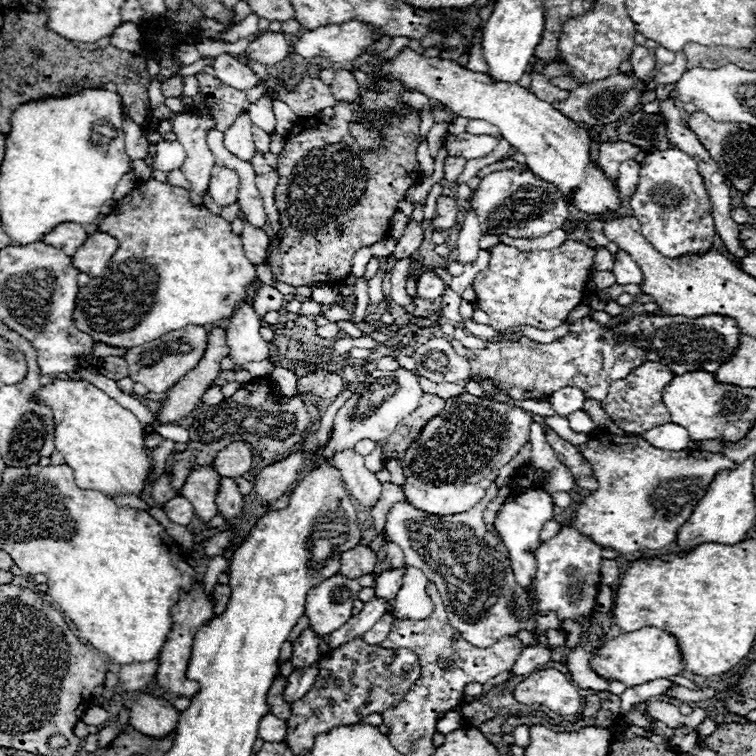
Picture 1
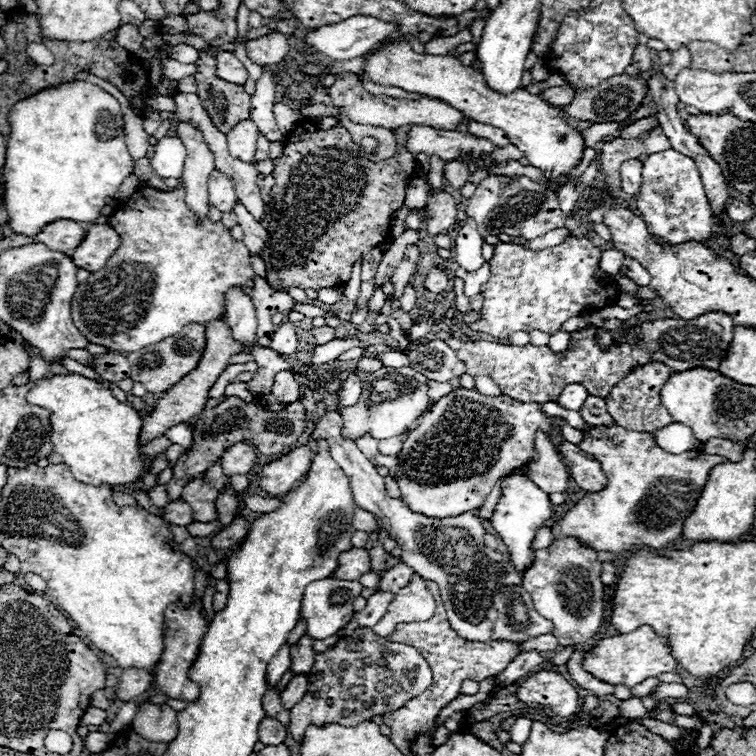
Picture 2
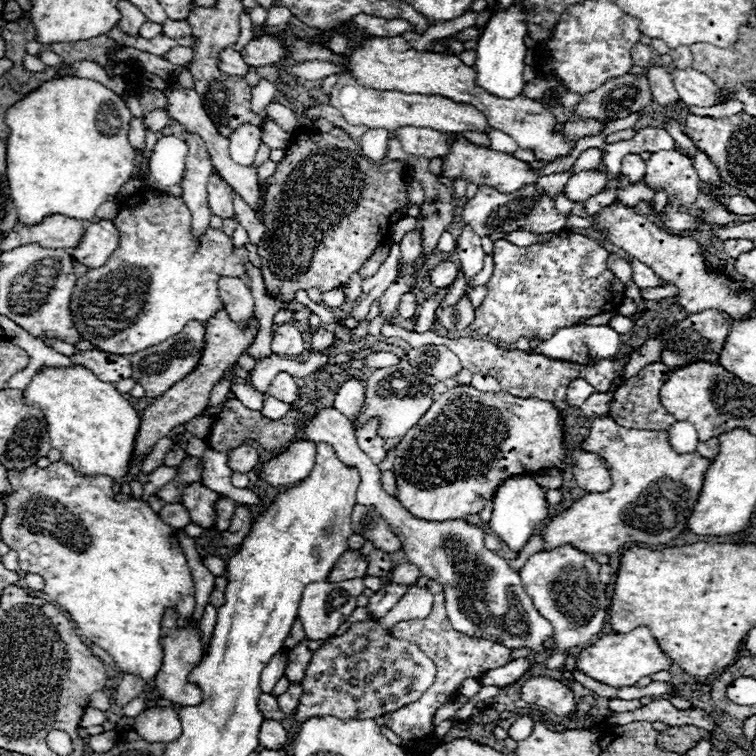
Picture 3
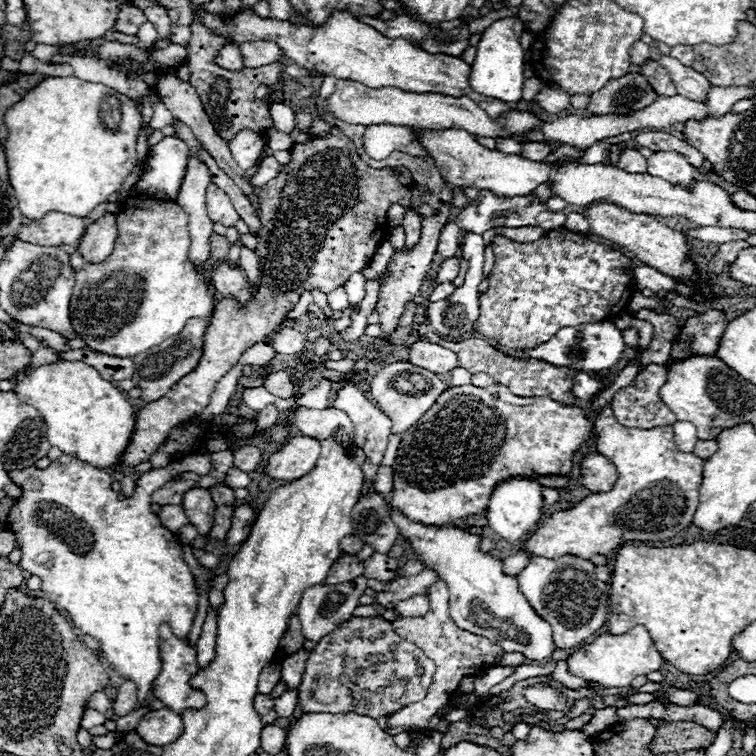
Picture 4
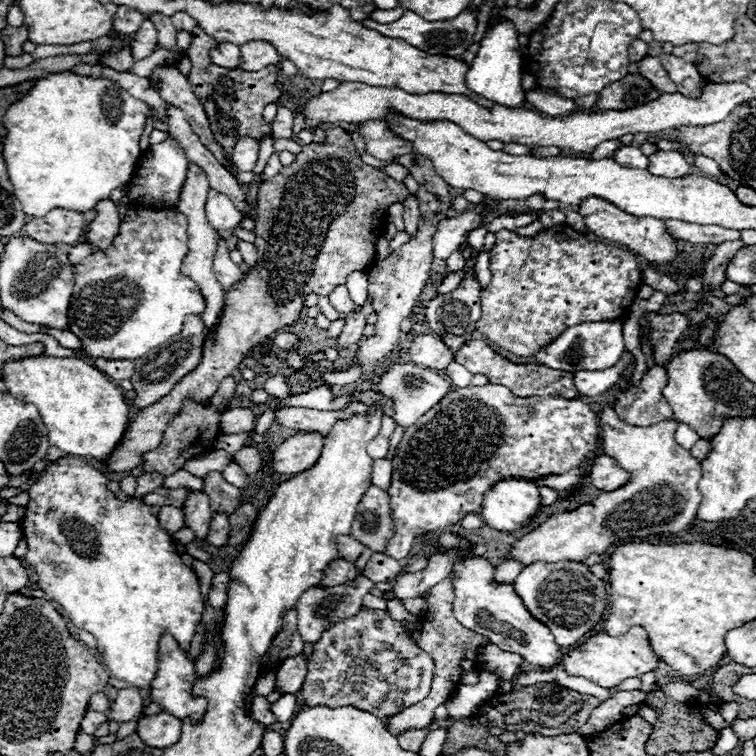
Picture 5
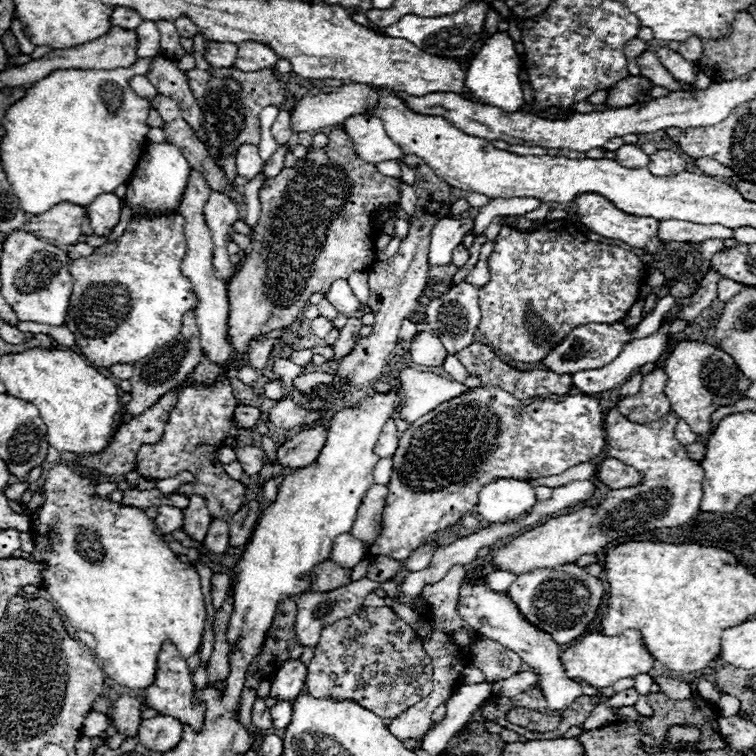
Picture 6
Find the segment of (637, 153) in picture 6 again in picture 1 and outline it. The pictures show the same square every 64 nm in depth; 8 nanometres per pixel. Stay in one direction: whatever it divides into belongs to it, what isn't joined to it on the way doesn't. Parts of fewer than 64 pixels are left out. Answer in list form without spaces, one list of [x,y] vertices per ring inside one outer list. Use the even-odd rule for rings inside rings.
[[[628,160],[628,162],[620,164],[620,174],[616,178],[616,186],[618,186],[622,196],[632,196],[636,192],[638,178],[640,178],[638,170],[640,170],[640,164],[634,162],[634,160]]]

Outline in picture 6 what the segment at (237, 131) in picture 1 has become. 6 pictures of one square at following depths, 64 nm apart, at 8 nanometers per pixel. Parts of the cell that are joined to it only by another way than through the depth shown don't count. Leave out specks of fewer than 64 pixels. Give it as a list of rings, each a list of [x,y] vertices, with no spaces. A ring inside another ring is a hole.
[[[242,144],[236,152],[236,166],[240,176],[254,178],[262,170],[262,158],[258,156],[258,146]]]

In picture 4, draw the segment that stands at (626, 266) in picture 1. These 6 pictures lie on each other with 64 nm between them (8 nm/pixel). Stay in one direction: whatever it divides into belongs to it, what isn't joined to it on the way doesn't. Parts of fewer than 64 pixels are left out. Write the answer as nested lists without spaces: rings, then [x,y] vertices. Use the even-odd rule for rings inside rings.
[[[642,264],[642,266],[636,266],[634,268],[634,280],[636,280],[636,290],[644,290],[644,288],[650,288],[650,290],[672,290],[674,288],[674,280],[656,272],[654,268]]]

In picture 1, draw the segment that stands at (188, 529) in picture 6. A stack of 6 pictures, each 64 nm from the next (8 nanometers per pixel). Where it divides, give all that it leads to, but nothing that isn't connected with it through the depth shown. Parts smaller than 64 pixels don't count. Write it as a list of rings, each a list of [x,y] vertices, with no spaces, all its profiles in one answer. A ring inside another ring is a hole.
[[[202,466],[190,472],[190,476],[184,482],[184,488],[180,490],[180,494],[192,502],[196,516],[204,522],[208,522],[212,516],[218,514],[216,506],[218,482],[220,476],[216,474],[216,470],[210,466]]]

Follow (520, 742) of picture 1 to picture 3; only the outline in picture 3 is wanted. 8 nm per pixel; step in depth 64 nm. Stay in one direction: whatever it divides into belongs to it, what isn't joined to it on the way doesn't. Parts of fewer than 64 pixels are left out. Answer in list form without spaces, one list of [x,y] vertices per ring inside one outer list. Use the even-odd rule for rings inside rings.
[[[520,716],[509,728],[508,735],[516,741],[521,741],[530,736],[534,721],[528,716]]]

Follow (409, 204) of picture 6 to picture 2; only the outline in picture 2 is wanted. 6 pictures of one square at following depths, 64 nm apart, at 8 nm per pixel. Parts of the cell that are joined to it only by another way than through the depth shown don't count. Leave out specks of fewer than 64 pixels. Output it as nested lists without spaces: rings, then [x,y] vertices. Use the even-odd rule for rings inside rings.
[[[410,246],[408,252],[406,252],[406,256],[404,256],[404,260],[396,266],[396,270],[394,270],[394,274],[392,274],[392,280],[390,280],[390,282],[394,284],[394,298],[396,298],[396,300],[404,294],[404,288],[406,288],[406,284],[410,282],[414,270],[416,270],[418,260],[420,260],[418,246]]]

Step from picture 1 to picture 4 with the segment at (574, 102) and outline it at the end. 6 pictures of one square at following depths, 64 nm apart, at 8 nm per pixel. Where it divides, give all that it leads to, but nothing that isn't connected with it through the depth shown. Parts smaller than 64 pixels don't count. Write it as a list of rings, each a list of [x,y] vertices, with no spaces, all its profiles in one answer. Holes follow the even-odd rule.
[[[628,74],[620,80],[610,80],[604,88],[590,94],[586,108],[592,116],[618,114],[626,116],[650,106],[656,100],[656,92],[642,74]]]

